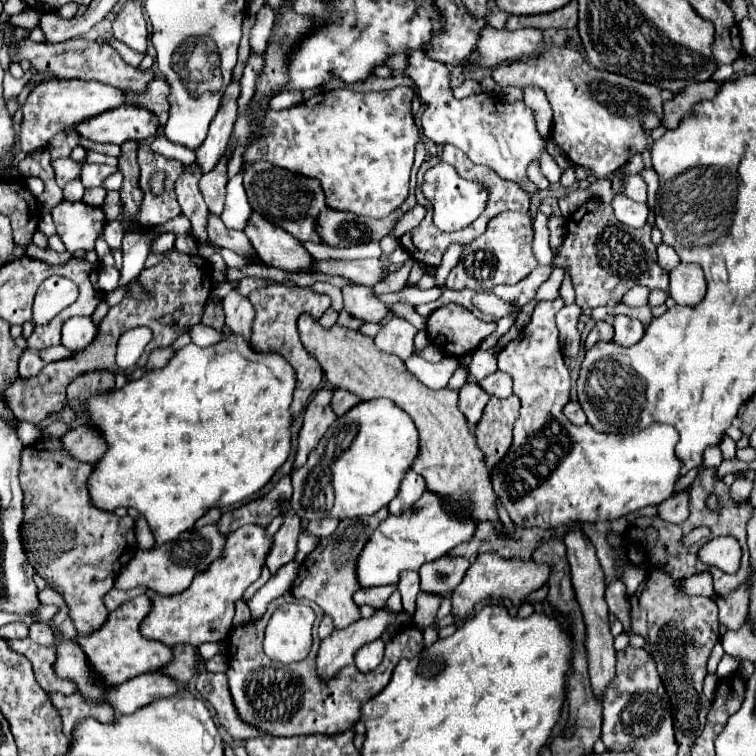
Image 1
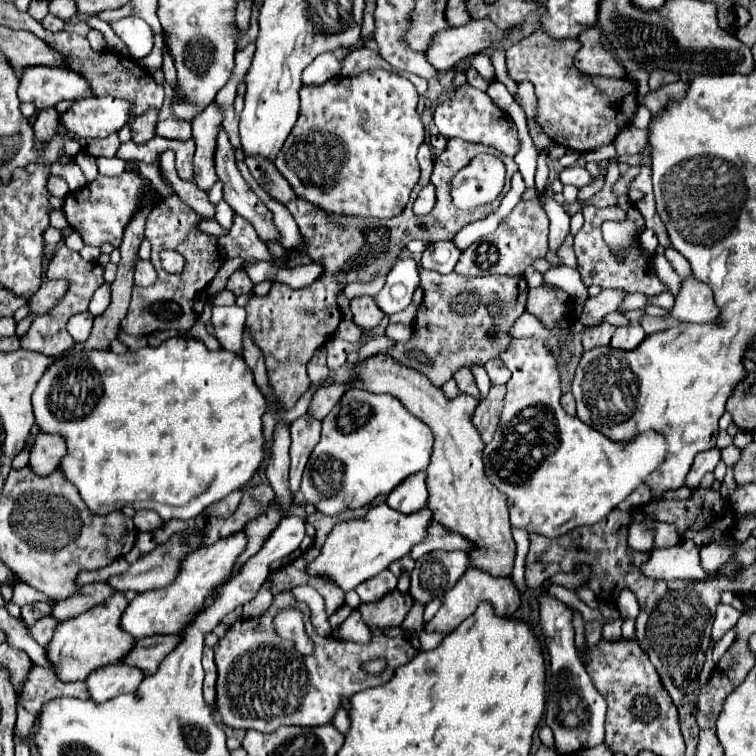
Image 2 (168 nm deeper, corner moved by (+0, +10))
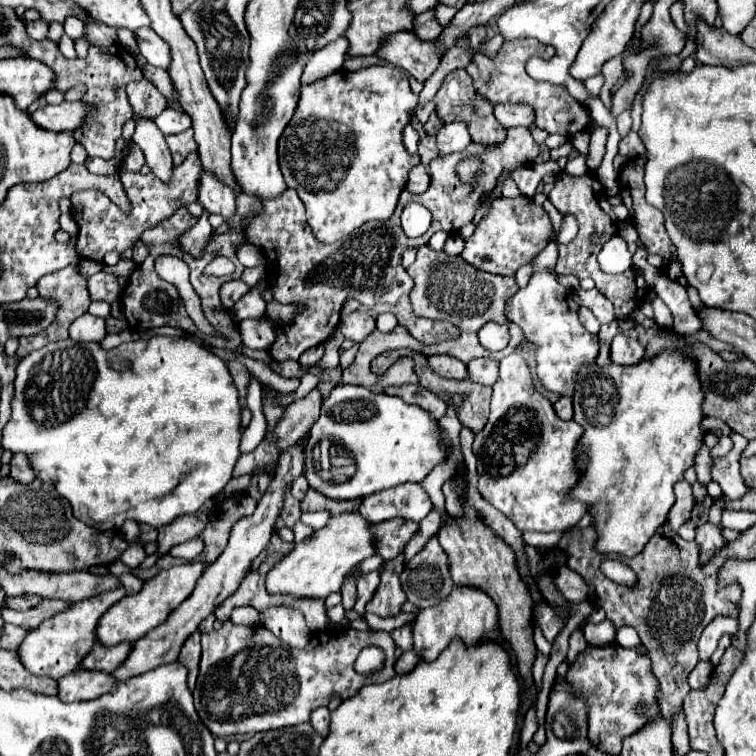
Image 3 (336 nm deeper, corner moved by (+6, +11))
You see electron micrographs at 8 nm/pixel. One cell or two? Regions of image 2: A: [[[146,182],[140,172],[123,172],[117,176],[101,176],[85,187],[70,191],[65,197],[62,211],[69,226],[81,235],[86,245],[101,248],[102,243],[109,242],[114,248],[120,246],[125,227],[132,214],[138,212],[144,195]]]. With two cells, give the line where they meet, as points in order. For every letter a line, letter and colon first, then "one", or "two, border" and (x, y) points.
A: one

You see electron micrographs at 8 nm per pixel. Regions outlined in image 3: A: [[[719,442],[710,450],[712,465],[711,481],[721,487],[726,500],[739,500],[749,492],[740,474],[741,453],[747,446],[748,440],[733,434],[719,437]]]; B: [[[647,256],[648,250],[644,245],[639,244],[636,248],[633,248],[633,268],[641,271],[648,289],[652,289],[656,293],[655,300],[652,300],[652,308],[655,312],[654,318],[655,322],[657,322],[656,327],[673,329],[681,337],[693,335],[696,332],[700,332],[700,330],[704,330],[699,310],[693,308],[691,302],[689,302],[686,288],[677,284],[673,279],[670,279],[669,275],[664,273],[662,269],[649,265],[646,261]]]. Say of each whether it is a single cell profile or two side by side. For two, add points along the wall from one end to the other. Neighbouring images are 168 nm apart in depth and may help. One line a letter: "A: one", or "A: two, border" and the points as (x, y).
A: two, border (733, 436), (733, 447), (726, 454), (712, 458)
B: two, border (656, 297), (670, 311), (672, 328)

